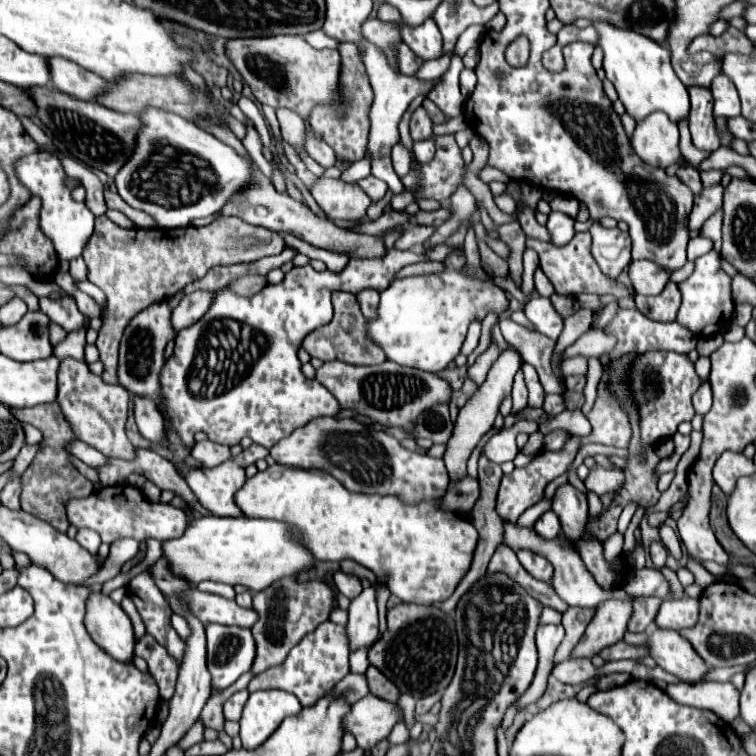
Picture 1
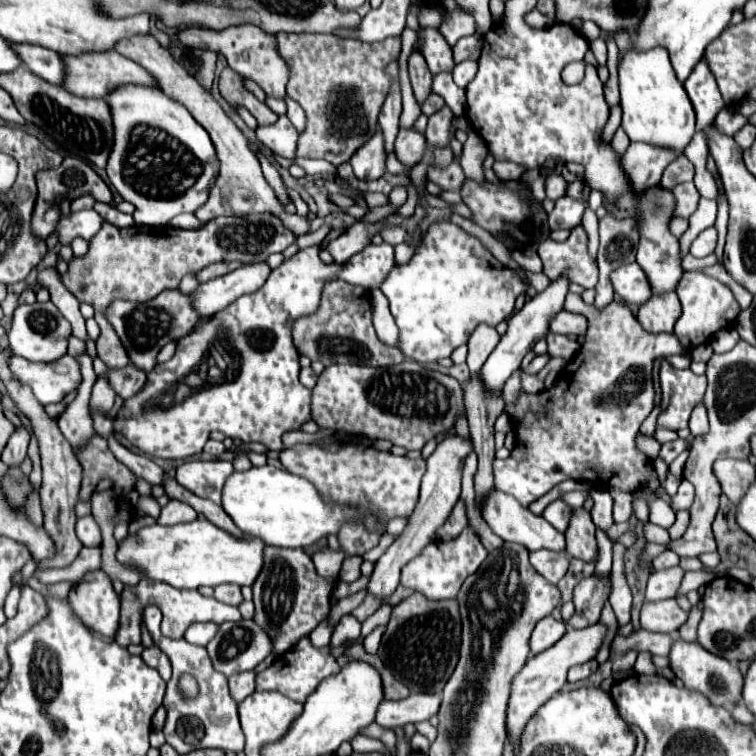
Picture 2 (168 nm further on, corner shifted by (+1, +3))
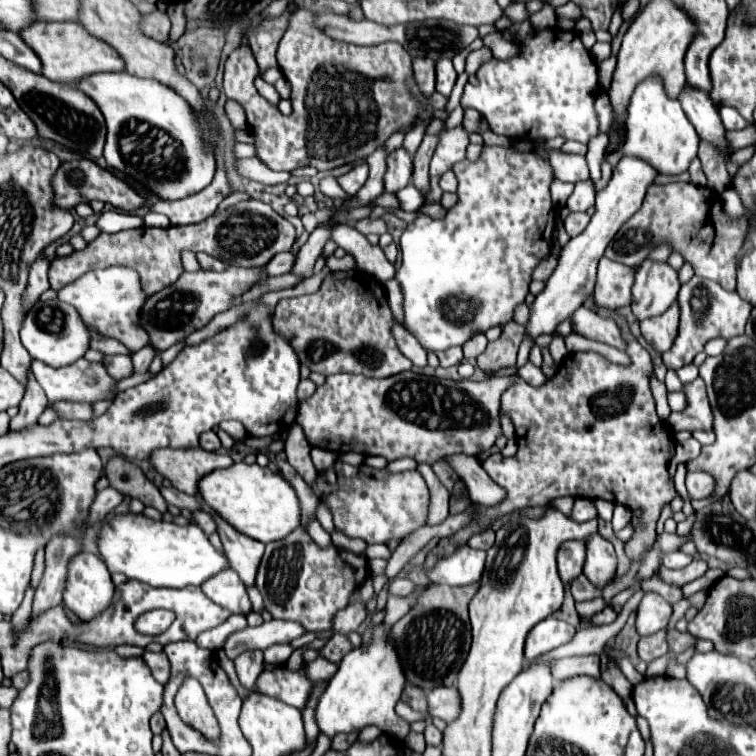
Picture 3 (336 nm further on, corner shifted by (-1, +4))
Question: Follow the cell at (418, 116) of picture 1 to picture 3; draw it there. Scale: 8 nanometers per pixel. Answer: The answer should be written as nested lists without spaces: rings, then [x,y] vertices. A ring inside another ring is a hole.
[[[403,148],[395,150],[393,154],[389,154],[389,158],[387,158],[387,172],[385,172],[385,178],[383,178],[385,192],[395,194],[401,188],[405,188],[411,182],[411,174],[413,174],[411,170],[413,170],[411,156]]]

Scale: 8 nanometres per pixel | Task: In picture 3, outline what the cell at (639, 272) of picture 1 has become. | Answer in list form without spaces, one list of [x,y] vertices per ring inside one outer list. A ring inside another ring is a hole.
[[[601,258],[593,304],[607,310],[629,306],[633,278],[635,276],[629,266],[621,266],[619,262],[613,262],[609,258]]]

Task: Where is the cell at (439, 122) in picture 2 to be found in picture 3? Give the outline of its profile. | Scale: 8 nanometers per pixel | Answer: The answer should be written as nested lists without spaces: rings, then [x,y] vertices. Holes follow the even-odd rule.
[[[425,136],[413,158],[413,184],[427,198],[429,192],[429,160],[437,146],[437,136]]]

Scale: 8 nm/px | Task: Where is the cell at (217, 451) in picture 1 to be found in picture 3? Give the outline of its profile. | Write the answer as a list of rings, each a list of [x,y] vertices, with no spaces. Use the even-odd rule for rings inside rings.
[[[209,430],[209,432],[203,432],[203,434],[201,434],[199,446],[205,448],[205,450],[219,450],[219,448],[221,448],[221,442],[219,442],[217,434],[215,434],[213,430]]]

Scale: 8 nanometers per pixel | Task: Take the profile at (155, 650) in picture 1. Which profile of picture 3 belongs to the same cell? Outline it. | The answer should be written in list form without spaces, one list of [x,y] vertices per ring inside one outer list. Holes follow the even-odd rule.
[[[145,652],[141,658],[143,658],[143,662],[149,666],[153,678],[155,678],[157,682],[165,684],[165,682],[169,680],[169,668],[171,668],[171,666],[169,666],[169,660],[167,660],[167,656],[165,656],[163,652],[157,652],[157,654]]]

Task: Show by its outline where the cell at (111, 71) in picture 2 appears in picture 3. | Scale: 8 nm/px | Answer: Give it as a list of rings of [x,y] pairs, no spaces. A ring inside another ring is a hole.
[[[35,22],[21,28],[19,36],[23,38],[23,42],[31,46],[31,50],[37,50],[37,56],[41,58],[41,64],[43,64],[41,74],[55,82],[75,84],[77,80],[89,74],[121,72],[125,66],[121,62],[121,56],[107,42],[91,36],[77,22]]]

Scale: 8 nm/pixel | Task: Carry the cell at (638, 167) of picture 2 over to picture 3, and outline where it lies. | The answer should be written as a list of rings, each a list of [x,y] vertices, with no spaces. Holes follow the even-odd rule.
[[[623,156],[619,164],[613,168],[613,178],[609,180],[607,188],[597,192],[597,202],[595,202],[597,210],[591,216],[589,226],[563,246],[559,256],[559,266],[555,268],[553,276],[547,280],[545,290],[533,302],[531,318],[527,324],[527,332],[531,334],[533,340],[539,334],[553,334],[557,324],[571,318],[573,310],[583,306],[583,302],[593,294],[597,262],[601,260],[607,244],[617,234],[621,224],[625,224],[633,216],[633,212],[639,210],[645,198],[645,190],[655,180],[655,176],[657,176],[655,168],[651,168],[647,162],[633,156]]]

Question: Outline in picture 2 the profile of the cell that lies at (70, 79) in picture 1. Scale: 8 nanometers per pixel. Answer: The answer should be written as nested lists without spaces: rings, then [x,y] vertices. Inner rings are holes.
[[[39,45],[15,47],[15,51],[19,51],[19,55],[23,55],[23,63],[27,63],[27,67],[31,71],[35,71],[35,75],[39,75],[41,79],[45,79],[53,85],[63,85],[67,71],[65,71],[65,61],[59,53],[55,53],[47,47],[39,47]]]

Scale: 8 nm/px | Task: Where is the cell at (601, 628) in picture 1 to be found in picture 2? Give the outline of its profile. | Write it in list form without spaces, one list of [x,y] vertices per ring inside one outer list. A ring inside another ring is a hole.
[[[595,623],[595,625],[585,627],[581,631],[569,629],[553,647],[549,647],[547,651],[531,657],[525,663],[523,671],[515,677],[515,683],[513,683],[513,689],[511,689],[511,699],[509,699],[509,709],[507,709],[507,731],[509,731],[515,747],[519,743],[519,737],[521,737],[527,721],[537,713],[537,709],[545,701],[549,701],[555,693],[559,693],[561,687],[567,683],[567,671],[573,665],[581,665],[581,663],[587,663],[587,661],[595,659],[595,655],[599,653],[605,637],[607,637],[607,625],[605,623]]]

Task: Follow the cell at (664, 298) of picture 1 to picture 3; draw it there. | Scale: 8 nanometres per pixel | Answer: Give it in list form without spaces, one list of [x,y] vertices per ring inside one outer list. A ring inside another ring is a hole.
[[[673,304],[661,316],[647,318],[645,322],[641,322],[641,334],[647,340],[647,344],[653,346],[653,350],[663,354],[673,346],[677,326],[679,326],[679,306]]]

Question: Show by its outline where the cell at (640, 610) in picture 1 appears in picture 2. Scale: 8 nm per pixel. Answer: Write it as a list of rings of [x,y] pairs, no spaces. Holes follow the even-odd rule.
[[[669,567],[661,571],[653,571],[645,589],[645,603],[661,601],[661,599],[671,599],[675,597],[679,583],[683,579],[683,569],[681,567]]]

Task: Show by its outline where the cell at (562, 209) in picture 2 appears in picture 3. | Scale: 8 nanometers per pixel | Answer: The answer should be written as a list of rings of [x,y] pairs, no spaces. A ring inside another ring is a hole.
[[[587,178],[583,182],[577,182],[573,194],[567,200],[567,206],[571,208],[571,212],[585,212],[593,204],[595,204],[595,186],[593,186],[593,180]]]

